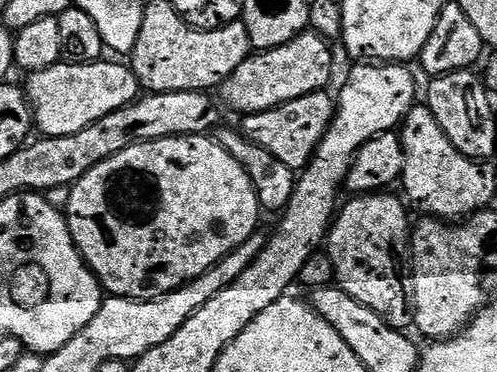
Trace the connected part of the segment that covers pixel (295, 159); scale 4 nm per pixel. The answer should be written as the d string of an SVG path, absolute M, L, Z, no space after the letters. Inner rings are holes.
M327 89L310 92L310 96L290 100L273 110L243 115L242 133L254 144L266 148L266 152L274 152L274 156L278 156L282 164L297 172L303 171L336 115L336 98L328 93Z

